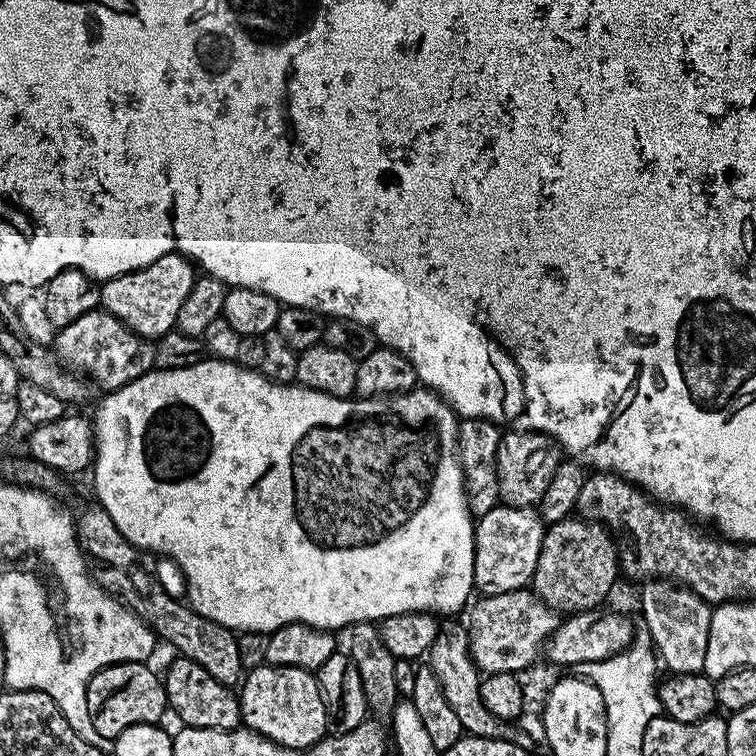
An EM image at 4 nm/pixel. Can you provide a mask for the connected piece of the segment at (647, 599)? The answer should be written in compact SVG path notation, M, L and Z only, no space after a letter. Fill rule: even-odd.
M649 580L643 585L640 592L640 612L644 615L643 627L648 637L652 640L653 649L659 663L669 669L669 673L678 676L689 676L695 672L703 673L706 662L706 642L708 641L708 627L712 617L713 605L707 604L698 594L694 594L689 588L681 588L671 580Z

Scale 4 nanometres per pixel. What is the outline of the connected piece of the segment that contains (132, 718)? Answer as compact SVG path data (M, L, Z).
M131 660L125 664L111 664L109 668L96 672L90 678L84 704L88 707L88 717L94 730L105 742L115 741L122 730L130 726L159 725L164 712L169 711L164 681L159 675L155 676L148 667L147 663Z

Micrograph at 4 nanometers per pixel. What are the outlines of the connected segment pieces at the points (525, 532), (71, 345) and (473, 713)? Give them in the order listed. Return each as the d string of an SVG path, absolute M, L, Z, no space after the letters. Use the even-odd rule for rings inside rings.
M498 506L490 514L475 521L474 531L474 588L480 596L506 594L528 588L538 566L542 538L546 525L535 507L510 508Z
M101 307L90 310L90 314L82 314L82 318L70 322L70 326L59 329L54 341L55 354L65 368L87 376L97 389L104 388L105 393L117 392L122 386L153 371L156 368L155 349L153 341L143 340Z
M448 618L441 623L438 636L434 638L434 644L428 651L426 664L432 669L434 678L438 678L438 686L442 686L446 702L450 702L454 714L458 714L458 722L462 722L467 735L481 736L487 740L509 740L523 748L533 747L534 742L526 733L519 732L511 723L494 718L494 714L490 714L490 710L486 710L486 706L483 705L480 694L482 673L472 660L468 629L461 621L459 624L456 618Z

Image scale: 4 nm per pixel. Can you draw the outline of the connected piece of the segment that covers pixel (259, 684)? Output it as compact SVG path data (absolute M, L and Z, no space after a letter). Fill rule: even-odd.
M263 663L258 668L253 668L243 677L242 683L238 688L238 699L240 701L240 719L243 727L248 728L251 732L256 732L260 736L265 736L267 740L273 740L276 744L281 744L284 748L294 748L297 750L307 750L312 745L318 743L328 732L328 723L326 722L326 706L322 706L322 694L318 690L318 682L311 671L293 667L275 668L272 664Z

